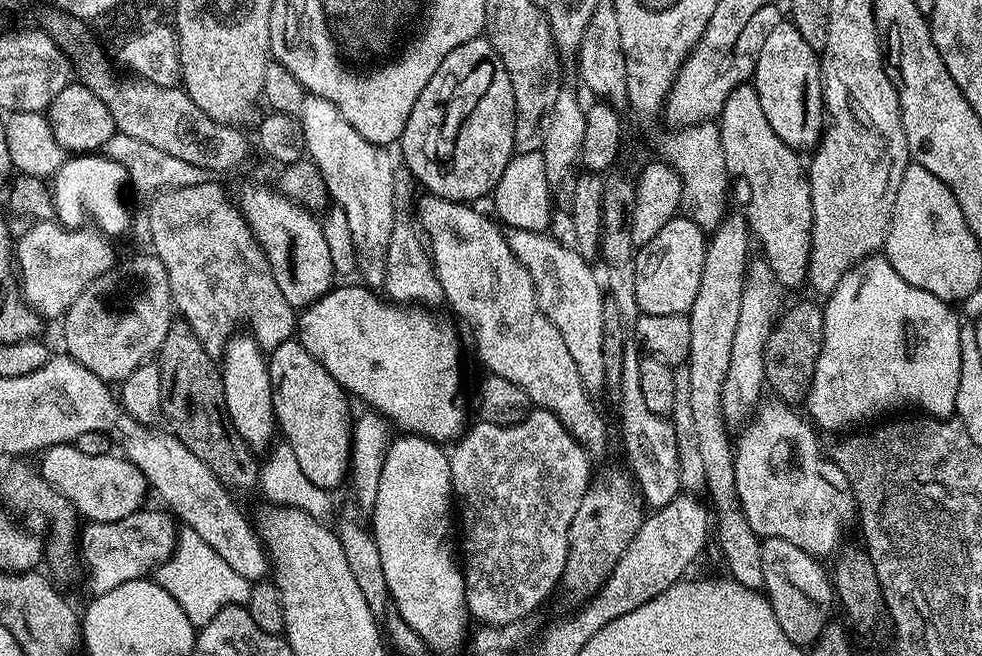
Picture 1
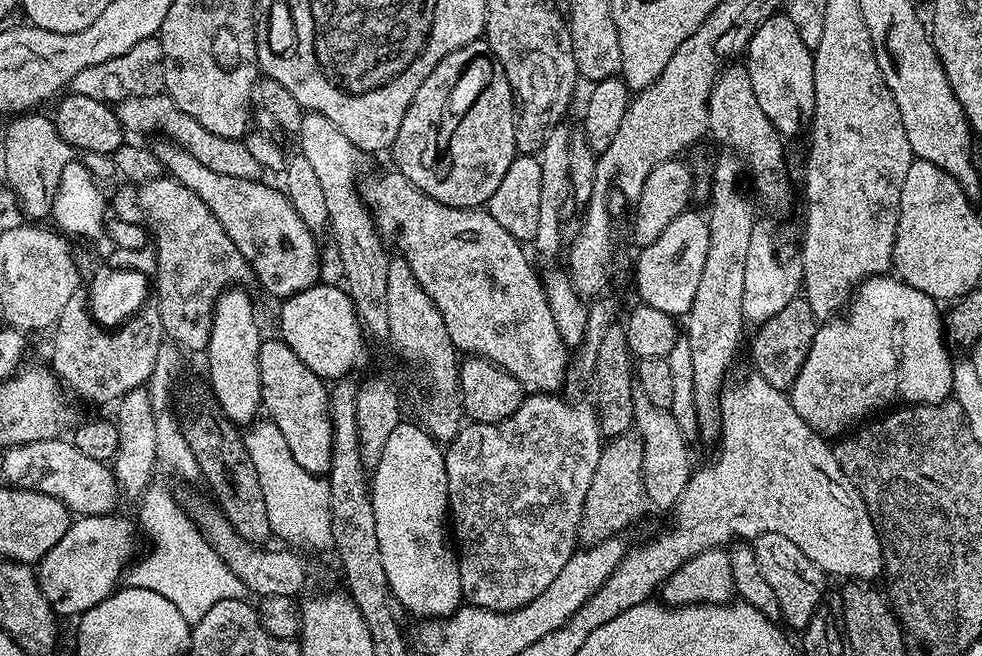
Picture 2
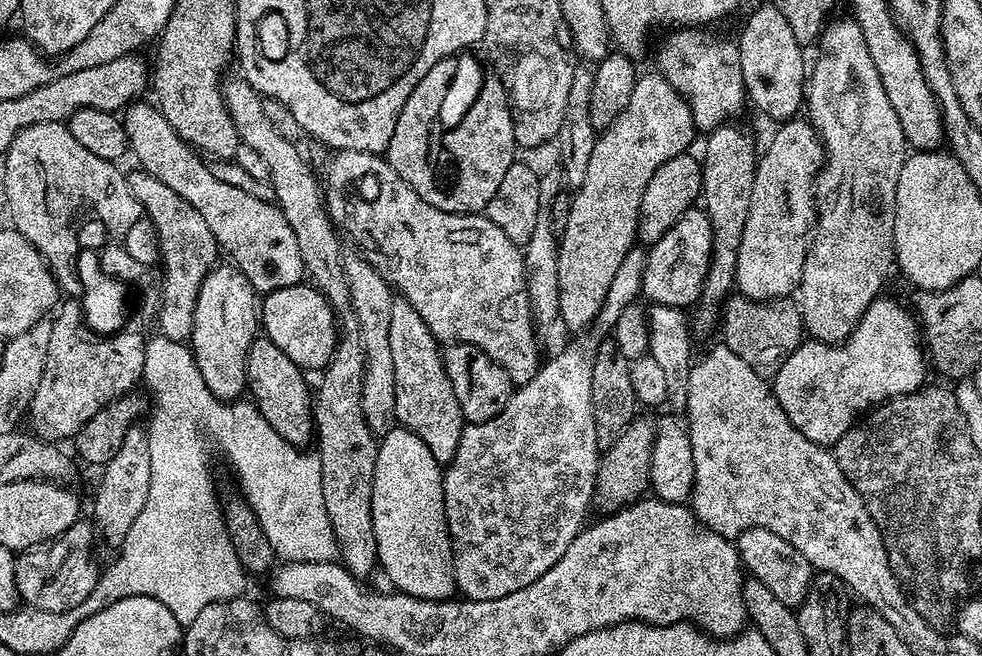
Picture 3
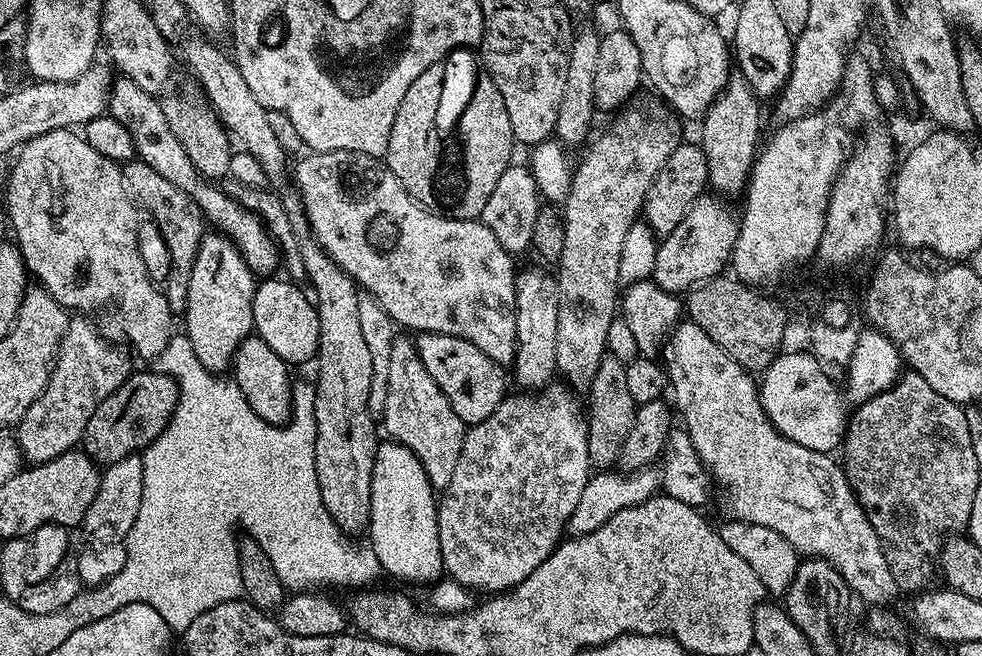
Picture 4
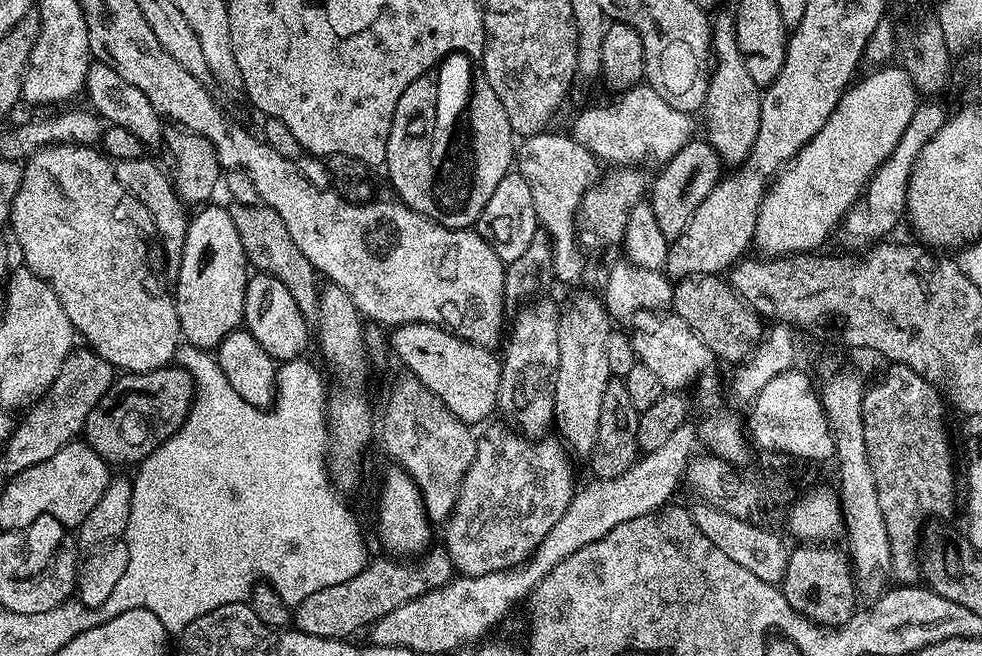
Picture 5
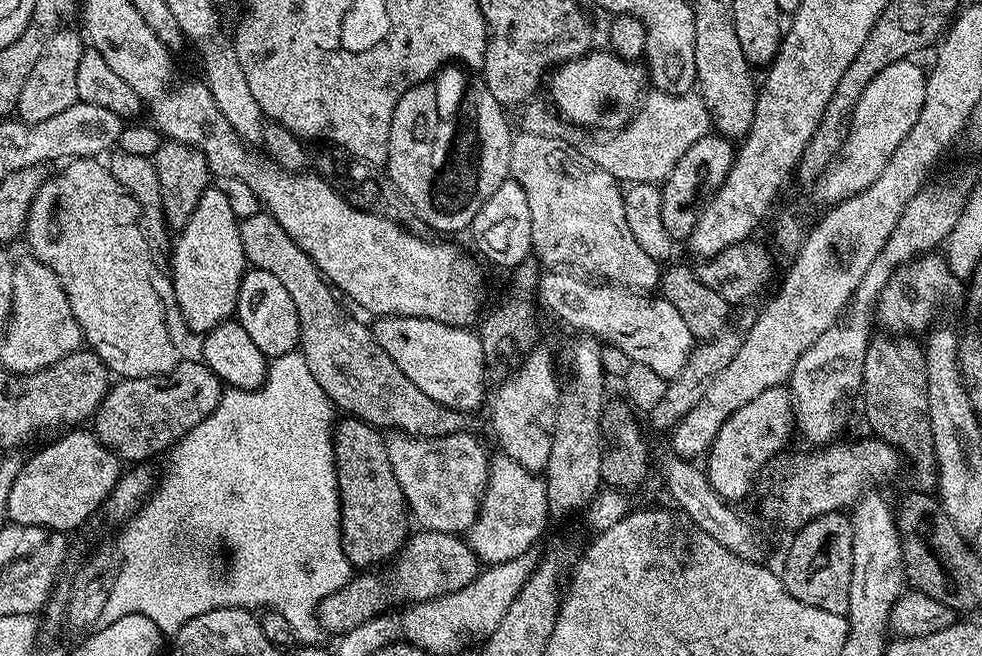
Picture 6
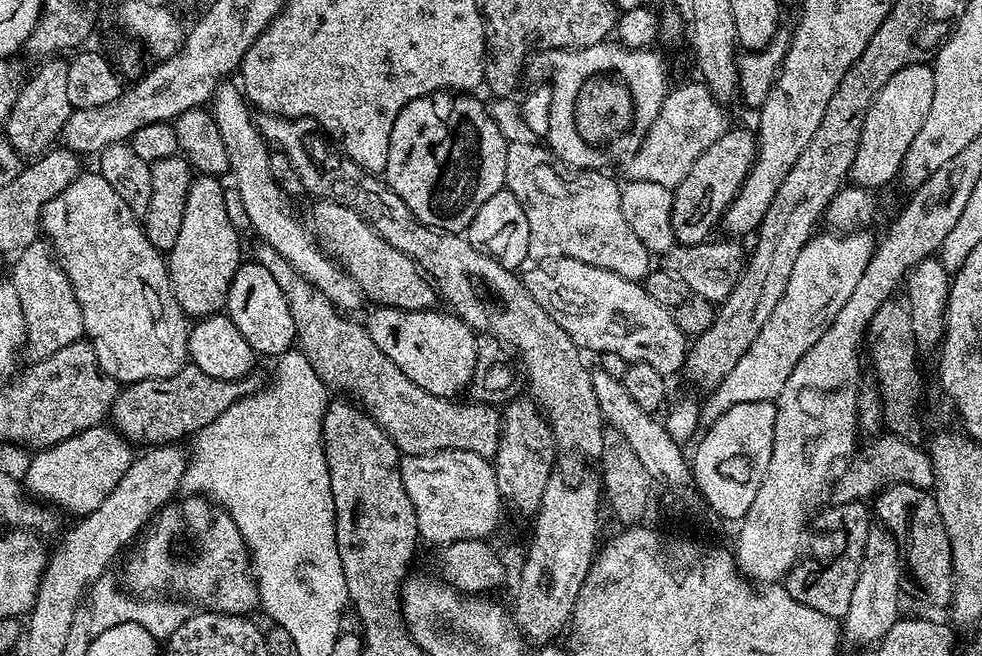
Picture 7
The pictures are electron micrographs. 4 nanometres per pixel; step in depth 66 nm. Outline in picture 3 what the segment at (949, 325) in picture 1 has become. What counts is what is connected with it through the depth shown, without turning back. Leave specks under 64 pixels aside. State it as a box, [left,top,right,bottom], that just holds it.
[770,299,930,446]

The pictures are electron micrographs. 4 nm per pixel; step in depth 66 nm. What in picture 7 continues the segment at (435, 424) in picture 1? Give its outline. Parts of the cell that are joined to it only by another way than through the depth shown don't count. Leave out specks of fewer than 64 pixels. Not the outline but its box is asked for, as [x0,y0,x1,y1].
[226,262,296,358]

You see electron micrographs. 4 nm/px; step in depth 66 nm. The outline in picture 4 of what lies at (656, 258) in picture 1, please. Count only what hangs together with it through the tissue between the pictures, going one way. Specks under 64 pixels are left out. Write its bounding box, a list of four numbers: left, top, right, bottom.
[652,194,740,294]

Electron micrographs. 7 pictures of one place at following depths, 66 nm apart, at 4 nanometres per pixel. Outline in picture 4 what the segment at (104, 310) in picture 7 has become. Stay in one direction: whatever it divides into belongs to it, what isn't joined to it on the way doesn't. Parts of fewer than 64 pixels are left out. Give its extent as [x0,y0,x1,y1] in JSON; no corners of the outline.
[6,128,174,358]

